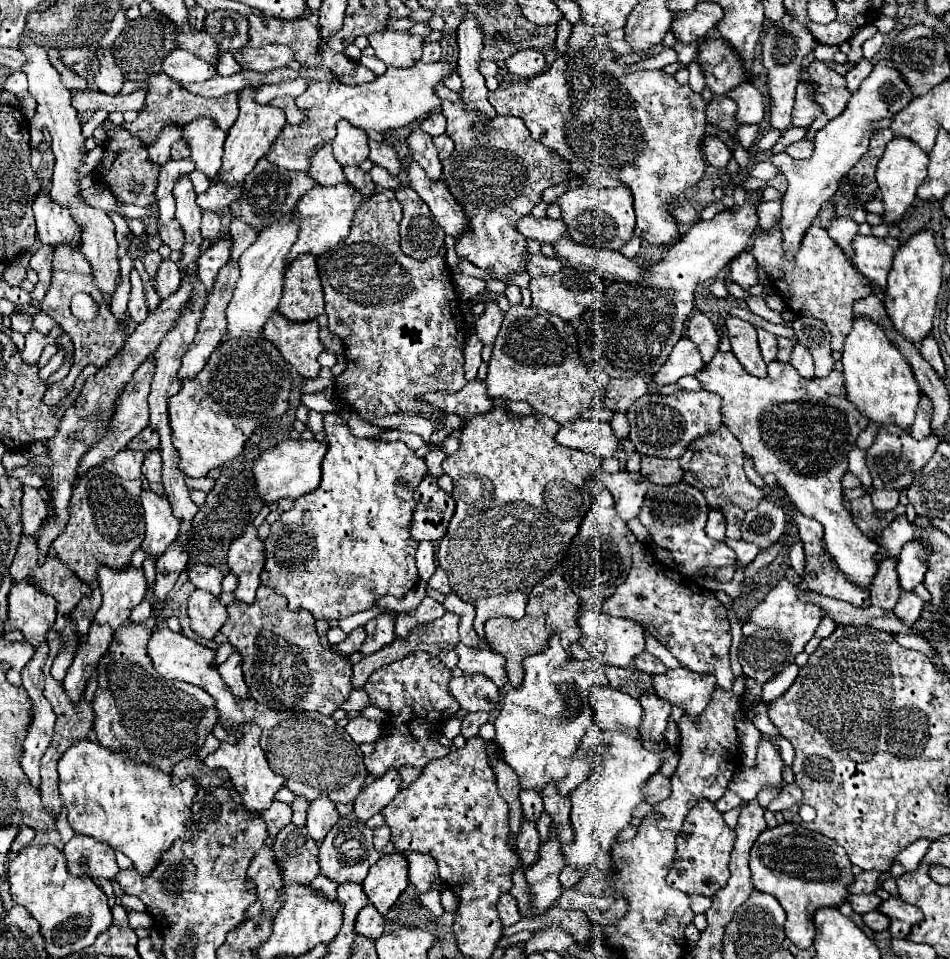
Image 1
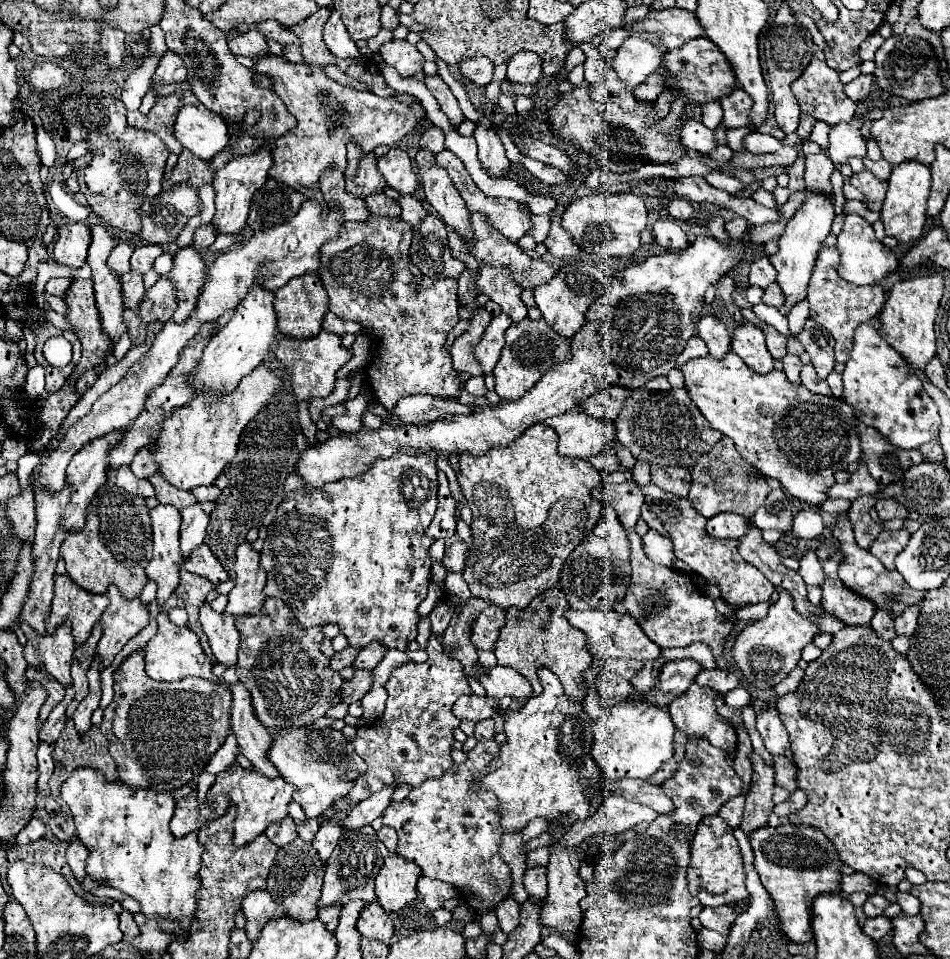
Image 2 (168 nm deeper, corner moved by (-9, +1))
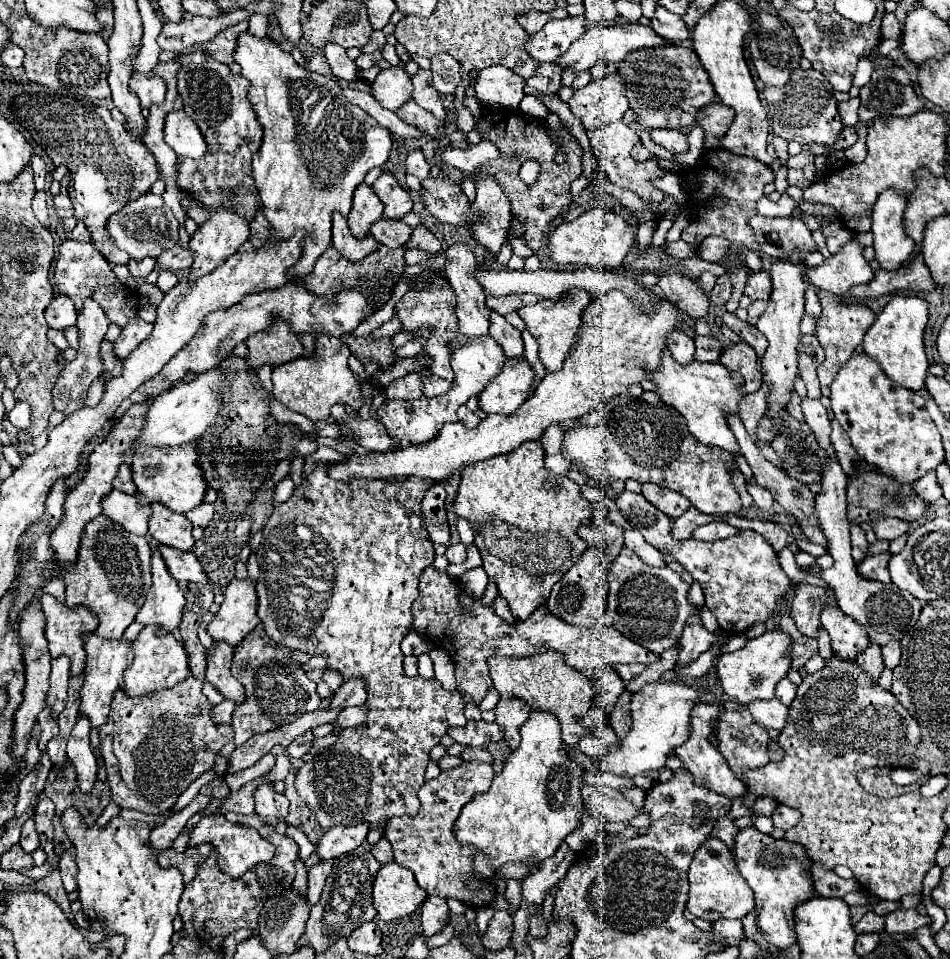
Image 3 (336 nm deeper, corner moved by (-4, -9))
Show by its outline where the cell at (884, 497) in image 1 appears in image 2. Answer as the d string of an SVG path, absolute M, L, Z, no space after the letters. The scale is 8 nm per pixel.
M878 500L876 512L878 512L882 522L894 520L894 518L910 518L910 512L904 506L898 506L898 502L892 502L892 500Z

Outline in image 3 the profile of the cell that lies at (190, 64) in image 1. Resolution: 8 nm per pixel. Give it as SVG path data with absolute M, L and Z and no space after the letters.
M143 72L133 76L131 80L131 90L139 96L141 106L149 108L151 104L161 104L165 100L165 92L167 92L167 84L163 78L153 76L151 72Z

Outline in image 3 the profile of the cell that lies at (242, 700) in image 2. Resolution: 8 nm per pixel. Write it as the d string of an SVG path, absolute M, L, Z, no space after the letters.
M273 782L257 786L253 798L255 798L255 812L261 816L261 820L285 818L289 812L289 800L273 790Z

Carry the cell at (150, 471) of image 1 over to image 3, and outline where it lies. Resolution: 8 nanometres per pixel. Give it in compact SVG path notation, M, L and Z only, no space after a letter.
M153 504L153 516L149 518L149 534L159 542L159 544L167 544L173 546L177 550L189 552L195 544L193 540L193 524L189 524L185 514L177 514L177 512L169 512L169 508L165 508L165 504Z

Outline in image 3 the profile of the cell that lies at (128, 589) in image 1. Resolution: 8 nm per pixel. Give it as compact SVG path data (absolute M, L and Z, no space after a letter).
M95 632L85 636L85 652L87 652L87 666L85 666L85 682L79 690L81 694L81 708L79 712L85 714L93 728L99 728L109 714L109 706L113 700L113 692L123 684L123 672L129 666L129 644L125 638L119 640L105 640Z

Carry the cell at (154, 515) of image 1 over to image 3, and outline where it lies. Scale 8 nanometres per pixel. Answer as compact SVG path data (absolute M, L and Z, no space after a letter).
M157 548L153 550L151 556L151 574L153 574L153 584L135 620L141 622L143 626L159 624L161 634L165 634L179 626L185 598L181 588L177 586L177 580L167 572L165 562L161 560L161 552L157 552Z

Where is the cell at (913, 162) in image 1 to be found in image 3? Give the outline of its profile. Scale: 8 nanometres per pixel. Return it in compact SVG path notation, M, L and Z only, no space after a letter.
M891 188L881 192L873 206L873 248L883 270L897 270L915 250L915 244L909 240L903 224L907 200L909 194L895 192L895 188Z

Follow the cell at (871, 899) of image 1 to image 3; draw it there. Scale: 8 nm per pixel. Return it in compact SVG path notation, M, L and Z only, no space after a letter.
M869 910L855 926L855 932L857 934L863 934L863 932L881 932L883 930L883 924L885 924L885 918L875 914L873 910Z

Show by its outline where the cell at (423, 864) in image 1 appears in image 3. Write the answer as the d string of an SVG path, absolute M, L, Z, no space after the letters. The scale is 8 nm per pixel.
M427 896L421 904L421 926L423 936L433 936L449 922L449 908L447 902L439 896Z

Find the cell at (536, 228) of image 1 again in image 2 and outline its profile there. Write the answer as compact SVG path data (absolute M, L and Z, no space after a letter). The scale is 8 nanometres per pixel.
M442 150L442 152L436 156L436 162L438 162L440 168L444 168L444 170L448 172L450 180L454 182L456 190L458 190L460 196L464 198L464 202L466 202L466 206L468 206L470 212L480 212L480 214L484 214L486 222L492 224L500 234L504 234L504 236L506 236L508 240L512 240L512 242L518 242L518 238L522 238L524 234L530 232L530 218L532 218L532 214L526 212L526 210L524 210L518 202L514 202L514 200L506 200L506 198L500 198L500 200L498 200L498 198L488 198L488 196L484 196L484 194L476 188L476 184L472 182L470 174L466 172L464 162L462 162L456 154L452 154L450 150Z

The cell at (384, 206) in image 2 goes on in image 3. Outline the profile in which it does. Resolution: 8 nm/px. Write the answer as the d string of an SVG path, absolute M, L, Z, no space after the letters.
M377 220L373 224L373 228L369 230L377 242L389 246L389 248L399 248L399 246L405 246L405 242L409 240L411 236L411 228L407 224L403 224L401 220Z

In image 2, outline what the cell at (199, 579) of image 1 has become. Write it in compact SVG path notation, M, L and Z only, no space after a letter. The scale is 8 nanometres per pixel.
M206 544L194 548L188 554L188 558L184 562L184 568L190 570L192 574L198 574L198 576L208 578L214 584L220 584L220 582L228 580L226 570L220 566L220 562L214 558L214 554L210 552L210 548Z

